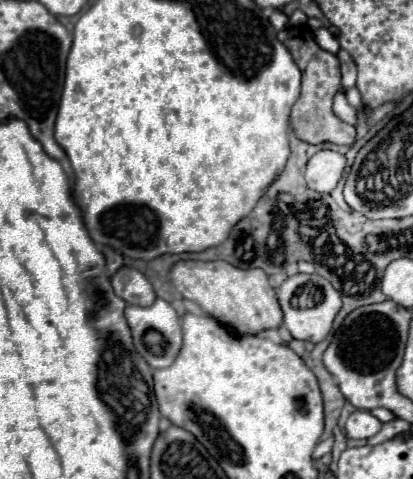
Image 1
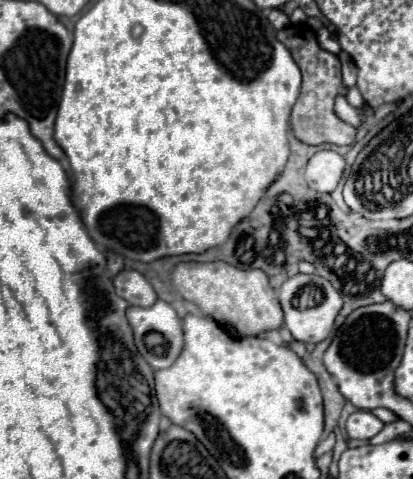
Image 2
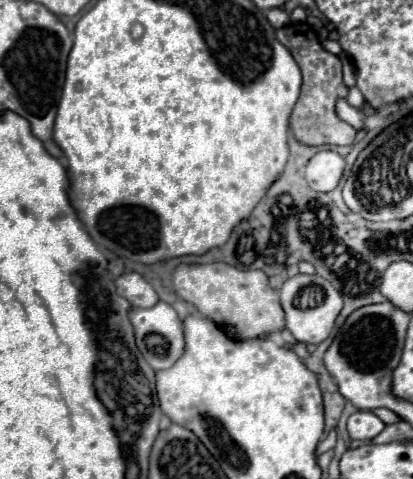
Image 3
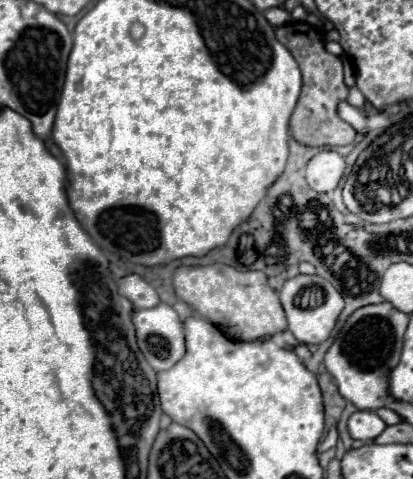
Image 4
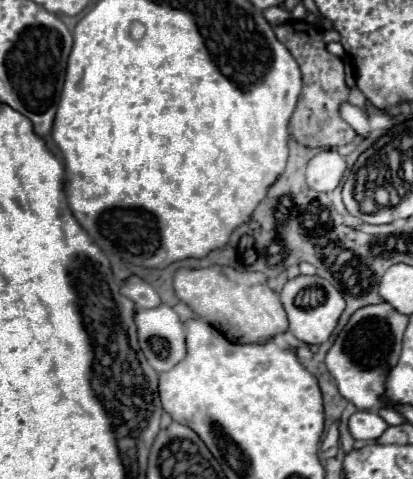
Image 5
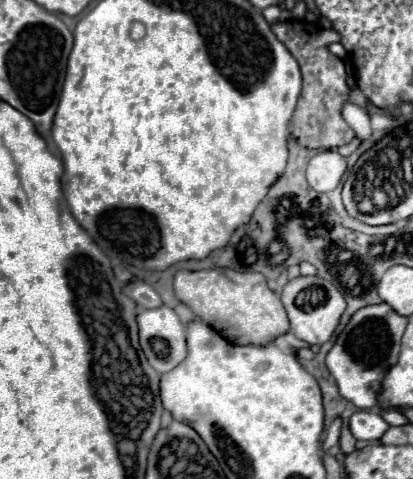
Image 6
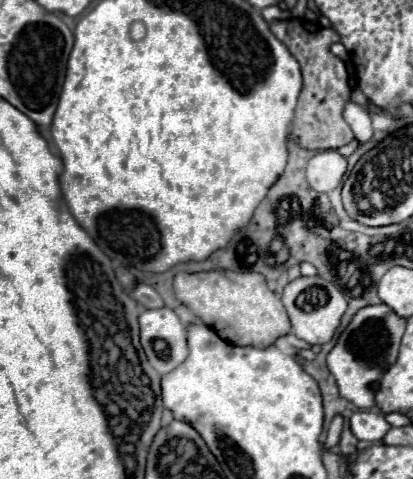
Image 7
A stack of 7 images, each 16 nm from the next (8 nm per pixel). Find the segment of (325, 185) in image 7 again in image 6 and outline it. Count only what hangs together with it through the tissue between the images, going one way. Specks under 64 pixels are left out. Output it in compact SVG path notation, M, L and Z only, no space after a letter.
M336 150L318 152L306 168L306 180L316 192L334 190L346 172L346 158Z

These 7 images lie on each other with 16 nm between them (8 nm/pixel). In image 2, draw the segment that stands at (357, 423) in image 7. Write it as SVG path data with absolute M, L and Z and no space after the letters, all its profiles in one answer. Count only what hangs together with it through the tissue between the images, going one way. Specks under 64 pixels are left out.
M356 410L346 422L346 430L352 440L370 440L382 428L384 428L384 422L368 410Z

